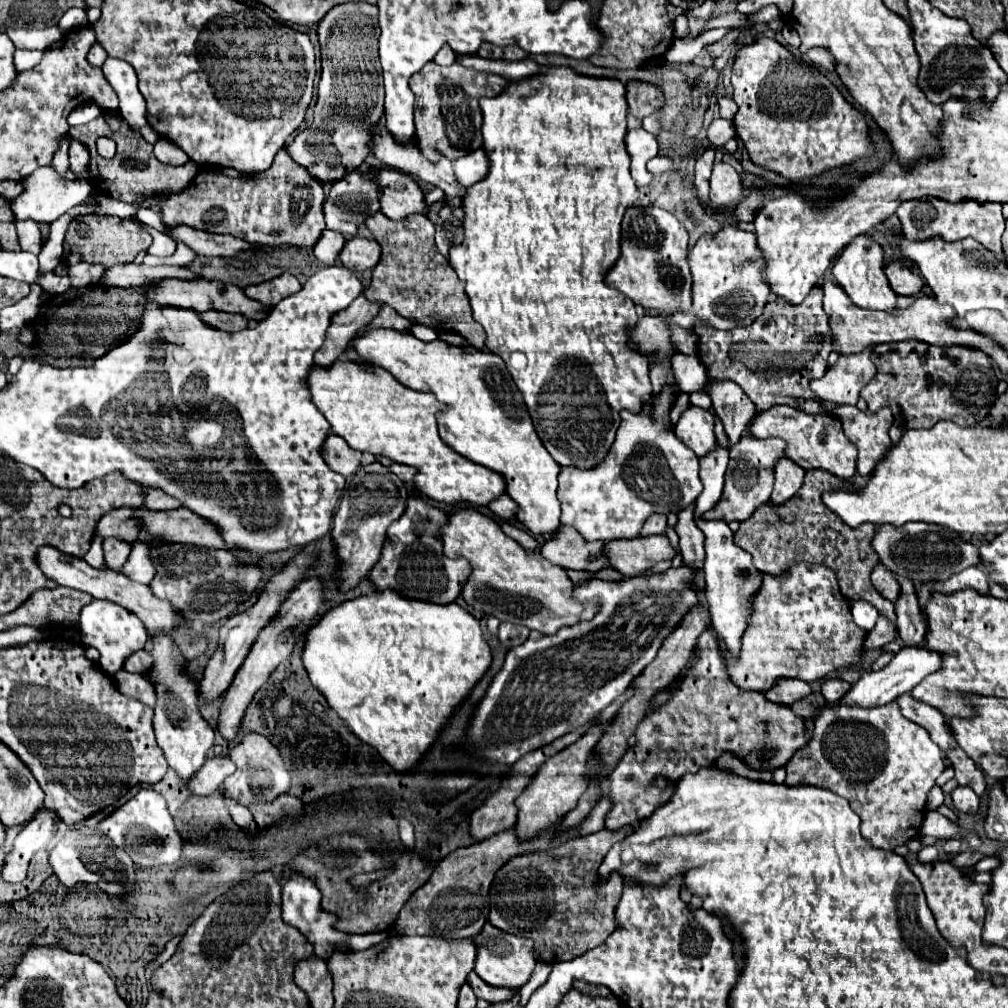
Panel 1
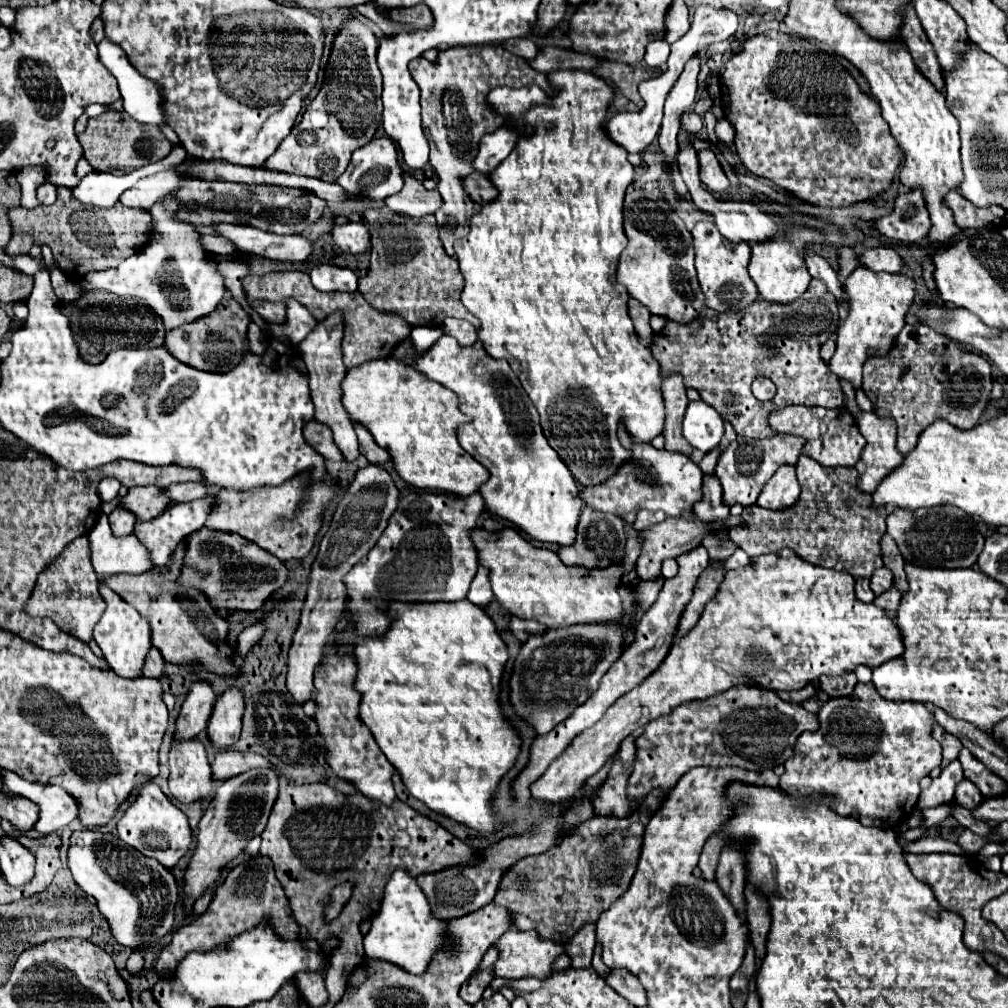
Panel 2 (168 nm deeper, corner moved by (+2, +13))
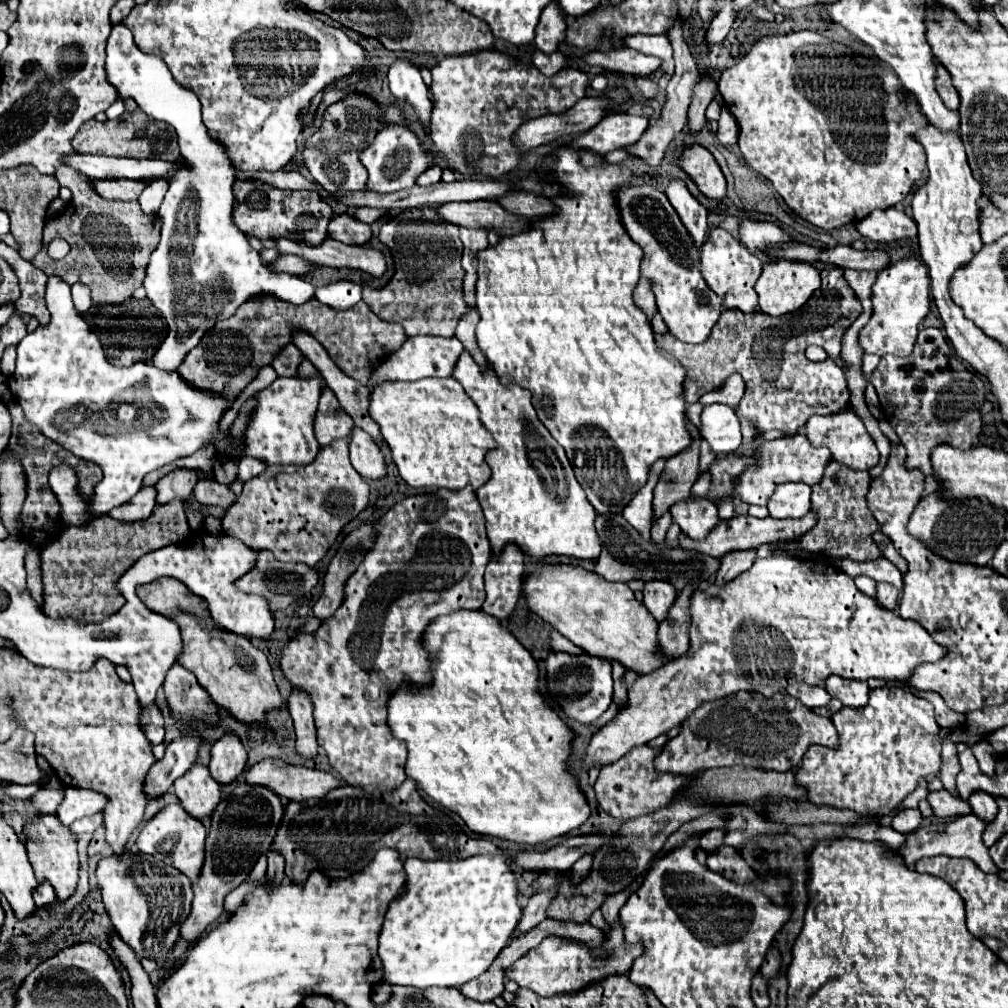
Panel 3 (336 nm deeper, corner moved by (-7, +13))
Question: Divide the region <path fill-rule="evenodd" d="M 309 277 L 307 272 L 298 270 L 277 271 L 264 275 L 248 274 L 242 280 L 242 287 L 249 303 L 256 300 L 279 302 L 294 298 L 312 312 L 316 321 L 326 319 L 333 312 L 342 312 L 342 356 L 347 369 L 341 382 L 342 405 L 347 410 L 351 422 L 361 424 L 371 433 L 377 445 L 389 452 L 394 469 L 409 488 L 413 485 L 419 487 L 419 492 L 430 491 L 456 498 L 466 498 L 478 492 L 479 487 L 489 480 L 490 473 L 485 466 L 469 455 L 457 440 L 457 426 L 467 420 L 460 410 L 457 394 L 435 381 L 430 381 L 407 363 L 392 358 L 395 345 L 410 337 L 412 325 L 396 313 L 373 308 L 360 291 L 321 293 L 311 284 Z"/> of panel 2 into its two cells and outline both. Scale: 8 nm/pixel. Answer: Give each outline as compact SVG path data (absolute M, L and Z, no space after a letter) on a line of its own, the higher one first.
M298 270L277 271L264 275L248 274L242 280L242 287L249 303L256 300L279 302L294 298L312 312L316 321L326 319L333 312L342 312L344 320L342 356L346 369L356 368L366 361L392 357L395 345L410 337L412 325L396 313L373 308L360 291L321 293L311 284L309 277L307 272Z
M392 357L378 358L347 369L341 382L342 405L347 410L351 422L361 424L371 433L377 445L389 452L395 470L404 479L408 487L419 487L419 492L430 491L450 497L466 498L489 480L490 473L469 455L459 440L456 429L458 424L466 422L466 416L460 410L457 394L447 387L430 381L422 373L412 369L407 363Z

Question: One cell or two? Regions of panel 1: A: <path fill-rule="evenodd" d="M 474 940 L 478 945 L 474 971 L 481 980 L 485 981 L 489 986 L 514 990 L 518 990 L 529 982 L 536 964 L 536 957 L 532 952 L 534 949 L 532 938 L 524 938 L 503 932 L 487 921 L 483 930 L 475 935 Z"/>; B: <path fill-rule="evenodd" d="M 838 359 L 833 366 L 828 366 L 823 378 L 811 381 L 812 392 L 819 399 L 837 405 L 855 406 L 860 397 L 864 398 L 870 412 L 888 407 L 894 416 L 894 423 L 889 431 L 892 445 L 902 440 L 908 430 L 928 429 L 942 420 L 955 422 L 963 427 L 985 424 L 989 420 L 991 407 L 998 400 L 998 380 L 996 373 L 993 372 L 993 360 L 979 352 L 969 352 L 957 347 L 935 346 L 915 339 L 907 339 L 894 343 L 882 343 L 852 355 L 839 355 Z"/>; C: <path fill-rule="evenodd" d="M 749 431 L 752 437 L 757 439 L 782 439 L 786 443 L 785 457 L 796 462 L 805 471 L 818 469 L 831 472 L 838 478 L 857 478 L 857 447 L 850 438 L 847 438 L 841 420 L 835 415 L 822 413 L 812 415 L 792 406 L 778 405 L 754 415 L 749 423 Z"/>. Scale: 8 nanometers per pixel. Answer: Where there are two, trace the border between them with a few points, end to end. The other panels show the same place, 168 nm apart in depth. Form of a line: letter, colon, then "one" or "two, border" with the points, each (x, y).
A: one
B: two, border (872, 349), (869, 357), (874, 363), (876, 373), (860, 390), (860, 396)
C: one

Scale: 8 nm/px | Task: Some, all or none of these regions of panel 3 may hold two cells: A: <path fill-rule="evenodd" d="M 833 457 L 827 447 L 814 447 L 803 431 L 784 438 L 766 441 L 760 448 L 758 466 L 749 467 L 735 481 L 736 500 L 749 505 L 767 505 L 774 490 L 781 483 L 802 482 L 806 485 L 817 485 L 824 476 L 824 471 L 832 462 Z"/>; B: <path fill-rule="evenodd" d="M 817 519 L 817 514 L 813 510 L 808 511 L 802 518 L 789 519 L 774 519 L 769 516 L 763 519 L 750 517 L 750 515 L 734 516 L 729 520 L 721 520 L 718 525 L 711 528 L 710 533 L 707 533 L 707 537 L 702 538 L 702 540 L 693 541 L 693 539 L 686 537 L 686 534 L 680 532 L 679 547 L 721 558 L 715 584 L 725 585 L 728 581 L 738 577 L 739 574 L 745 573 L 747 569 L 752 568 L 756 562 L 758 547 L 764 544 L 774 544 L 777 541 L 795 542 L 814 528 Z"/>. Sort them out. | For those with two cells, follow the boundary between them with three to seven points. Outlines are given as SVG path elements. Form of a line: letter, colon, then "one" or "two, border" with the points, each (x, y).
A: one
B: two, border (756, 550), (754, 548), (733, 550), (727, 552), (721, 558)

